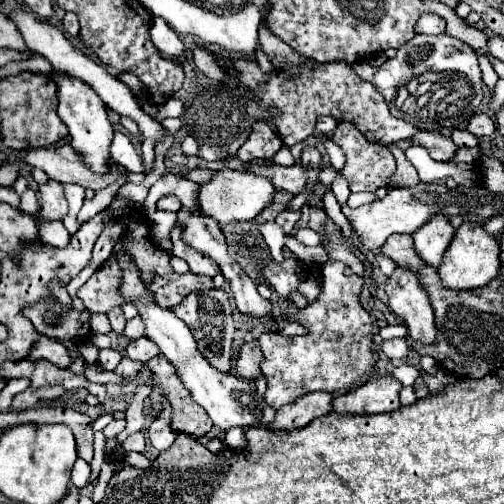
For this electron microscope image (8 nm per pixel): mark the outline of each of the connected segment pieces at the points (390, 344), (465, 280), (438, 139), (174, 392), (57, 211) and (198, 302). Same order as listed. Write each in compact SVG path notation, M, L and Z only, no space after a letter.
M393 338L393 340L385 340L381 344L381 350L387 358L395 360L395 358L405 358L407 352L409 352L409 346L407 346L407 340L405 338Z
M463 222L451 244L447 246L447 256L439 264L439 276L447 288L453 290L471 290L489 284L499 274L499 242L493 234L483 230L481 222Z
M419 132L411 138L411 142L427 148L431 158L439 162L451 162L457 152L457 146L453 144L451 138L443 138L441 134L435 134L435 132Z
M162 354L156 356L149 360L149 362L121 362L119 364L119 368L115 370L119 376L133 376L135 372L139 372L139 370L143 370L143 368L149 368L151 372L153 372L153 392L151 392L151 396L147 398L147 406L151 408L149 410L149 416L155 420L161 412L163 412L163 398L171 404L171 408L173 408L173 414L171 414L171 428L175 430L175 432L183 432L183 434L189 434L189 436L193 436L193 438L203 438L203 436L207 436L209 434L209 430L211 430L211 420L207 418L207 412L199 406L199 404L195 404L195 400L191 398L191 392L183 386L183 382L181 382L181 378L175 374L175 368L171 366L171 362L169 362Z
M49 178L45 184L39 184L39 202L41 202L41 218L45 220L61 220L67 214L67 200L63 194L63 184Z
M207 290L199 294L189 294L179 306L171 308L177 318L181 318L189 328L191 334L199 346L199 352L211 362L211 366L216 367L221 372L231 372L233 364L233 352L231 352L231 342L233 342L233 318L231 318L231 304L229 296L223 290Z

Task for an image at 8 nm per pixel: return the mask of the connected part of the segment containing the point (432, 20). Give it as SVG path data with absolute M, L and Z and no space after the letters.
M423 14L419 20L417 20L417 26L415 26L415 34L427 34L427 36L437 36L437 34L443 34L445 32L445 20L435 16L435 14Z

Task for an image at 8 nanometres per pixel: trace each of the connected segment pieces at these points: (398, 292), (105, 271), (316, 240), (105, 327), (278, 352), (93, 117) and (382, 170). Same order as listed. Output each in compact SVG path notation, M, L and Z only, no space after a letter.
M395 268L387 278L385 292L389 296L389 308L403 318L409 328L409 338L423 344L433 344L437 336L435 316L427 292L421 288L417 276L407 268Z
M109 258L79 290L77 298L83 300L89 312L109 312L113 306L123 306L123 298L119 294L121 270L115 258Z
M299 228L297 230L297 240L307 244L307 246L319 246L321 244L321 236L309 228Z
M91 314L91 330L101 332L101 334L111 334L111 324L105 314Z
M327 260L323 264L323 290L319 300L309 302L303 310L291 308L293 320L307 328L305 336L285 338L281 334L261 334L259 344L263 348L263 374L267 376L265 402L271 406L285 406L309 392L347 392L373 374L373 366L379 360L373 344L375 328L371 316L359 304L359 292L365 280L361 276L345 276L345 262Z
M63 76L63 78L55 78L55 82L57 82L57 96L59 96L59 116L69 128L71 148L83 158L83 164L91 172L105 174L113 164L111 152L109 152L109 146L113 140L113 126L107 118L103 100L95 94L95 90L89 84L85 84L79 78Z
M339 122L339 126L335 128L333 142L339 144L345 152L345 166L341 174L347 178L351 192L375 192L381 186L389 188L389 180L395 174L395 158L389 152L389 148L367 142L367 138L359 130L355 130L351 122Z

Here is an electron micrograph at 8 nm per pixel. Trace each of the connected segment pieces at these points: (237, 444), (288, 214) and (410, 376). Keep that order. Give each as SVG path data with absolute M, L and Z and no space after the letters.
M231 428L225 434L223 440L231 450L247 450L247 440L245 440L245 430L243 428Z
M283 210L279 216L277 216L277 224L285 230L285 234L291 232L291 228L295 228L300 218L300 211Z
M402 365L395 368L392 374L396 380L401 382L401 384L405 384L405 386L409 384L409 386L411 386L411 384L415 382L415 378L419 376L419 370L413 366Z

